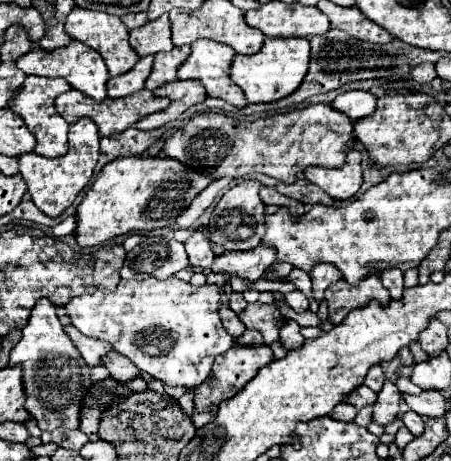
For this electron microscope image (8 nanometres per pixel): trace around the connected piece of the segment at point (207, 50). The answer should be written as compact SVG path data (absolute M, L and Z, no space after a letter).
M198 39L192 43L190 57L178 67L178 79L198 79L204 87L208 97L220 97L236 107L246 105L246 97L242 95L242 89L230 81L230 59L234 59L236 51L224 43L212 41L212 39Z

